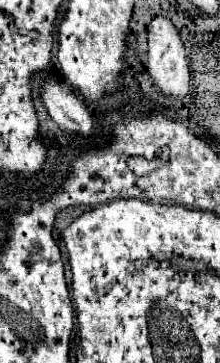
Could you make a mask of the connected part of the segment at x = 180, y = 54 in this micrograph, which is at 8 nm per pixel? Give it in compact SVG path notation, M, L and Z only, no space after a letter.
M164 16L152 18L152 22L148 26L148 72L150 72L156 88L162 90L166 96L180 100L188 94L190 68L188 68L186 50L184 50L180 36L178 36L176 26Z

